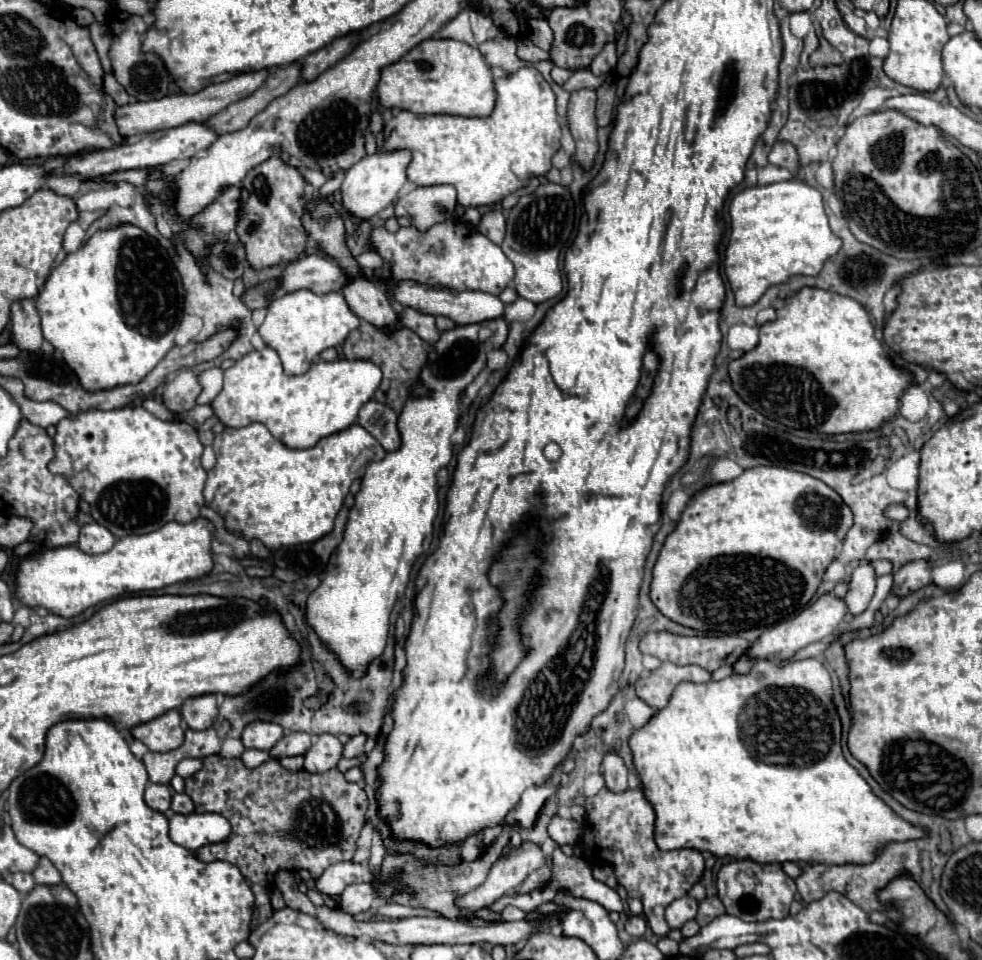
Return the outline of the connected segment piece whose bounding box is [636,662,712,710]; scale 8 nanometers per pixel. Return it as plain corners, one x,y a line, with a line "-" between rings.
664,662
658,670
650,672
648,676
642,676
636,682
636,694
650,704
652,708
664,708
678,686
678,682
690,680
690,682
710,682
712,672
700,668
700,666
676,666
672,662

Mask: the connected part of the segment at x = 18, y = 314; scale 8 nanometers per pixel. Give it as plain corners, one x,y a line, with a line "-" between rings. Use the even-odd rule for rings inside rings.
34,300
14,302
10,308
10,342
24,352
36,352
44,342
40,330
40,316

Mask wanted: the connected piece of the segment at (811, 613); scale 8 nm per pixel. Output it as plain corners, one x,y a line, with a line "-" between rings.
824,594
814,604
810,604
808,608
804,608
798,616
794,616
792,620
786,620
786,622
780,622
780,624
764,628
762,634
760,634
760,638
748,648
746,654
750,658
766,658
766,660
774,660
774,662
788,660
798,650
806,648
808,644
818,642
818,640
828,640
830,636
834,636
836,630
838,630
838,626
840,626
840,620
844,618
844,614
846,614
844,600
838,600
832,594

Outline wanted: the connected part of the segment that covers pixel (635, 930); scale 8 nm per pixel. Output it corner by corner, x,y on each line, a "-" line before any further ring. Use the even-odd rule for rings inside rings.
632,916
632,918
626,922
626,932
628,932
630,936
634,936
634,938
644,936
646,928
648,928
648,924
646,924
646,920
644,920
642,916

